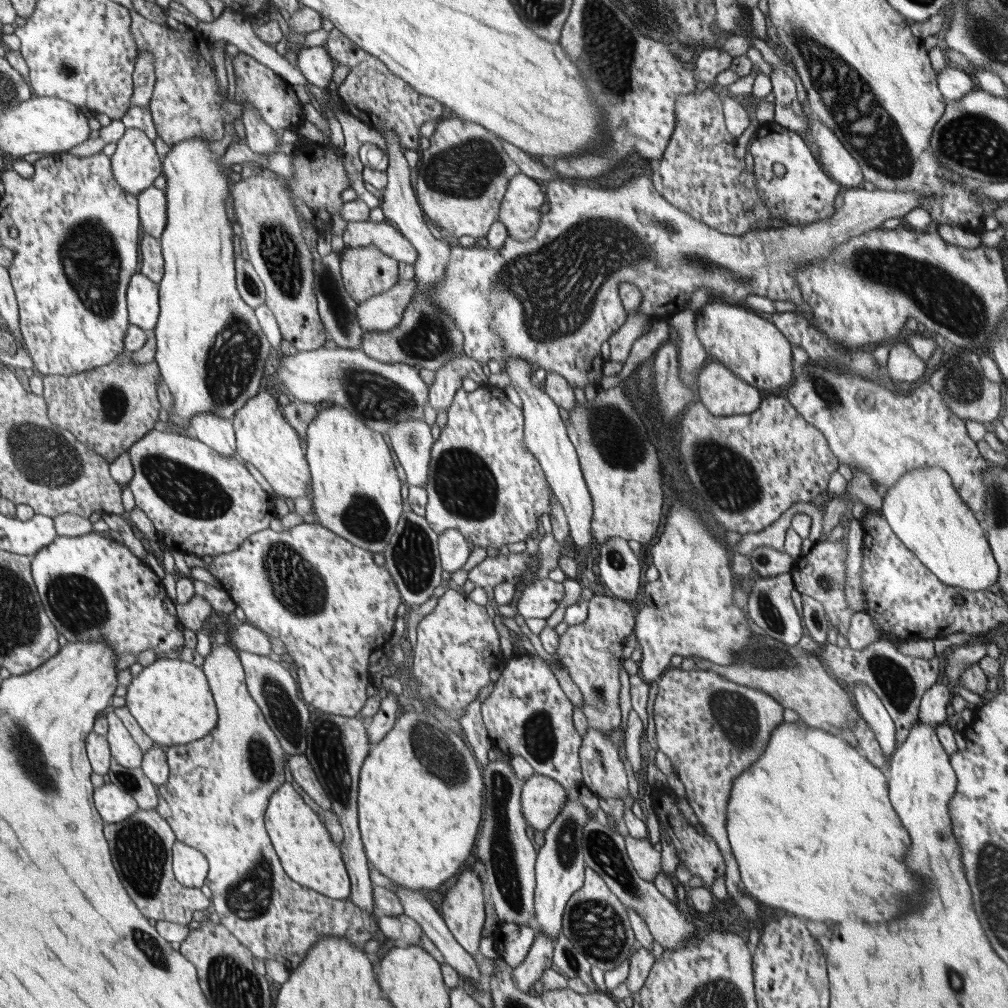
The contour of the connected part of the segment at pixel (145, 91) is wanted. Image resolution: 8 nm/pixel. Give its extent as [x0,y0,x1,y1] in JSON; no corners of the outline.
[132,51,155,107]

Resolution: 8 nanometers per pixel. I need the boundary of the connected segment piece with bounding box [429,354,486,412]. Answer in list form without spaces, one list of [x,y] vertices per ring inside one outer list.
[[[466,354],[448,360],[435,373],[436,380],[431,386],[429,404],[436,412],[450,408],[457,389],[462,386],[463,378],[473,378],[476,382],[486,380],[482,365]]]

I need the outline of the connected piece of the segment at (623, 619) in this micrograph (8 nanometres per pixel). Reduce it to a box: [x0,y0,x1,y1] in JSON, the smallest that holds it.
[557,595,636,735]

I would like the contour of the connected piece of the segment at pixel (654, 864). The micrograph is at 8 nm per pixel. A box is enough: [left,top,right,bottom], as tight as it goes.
[624,836,662,882]

